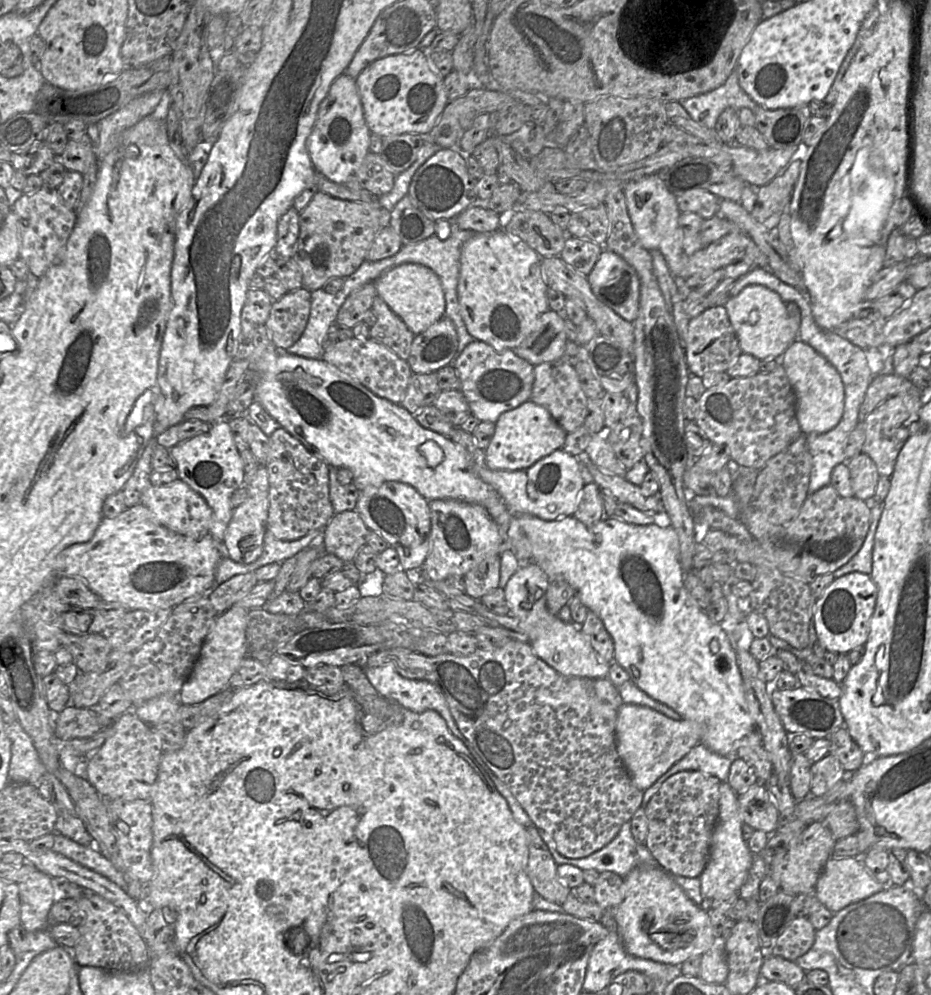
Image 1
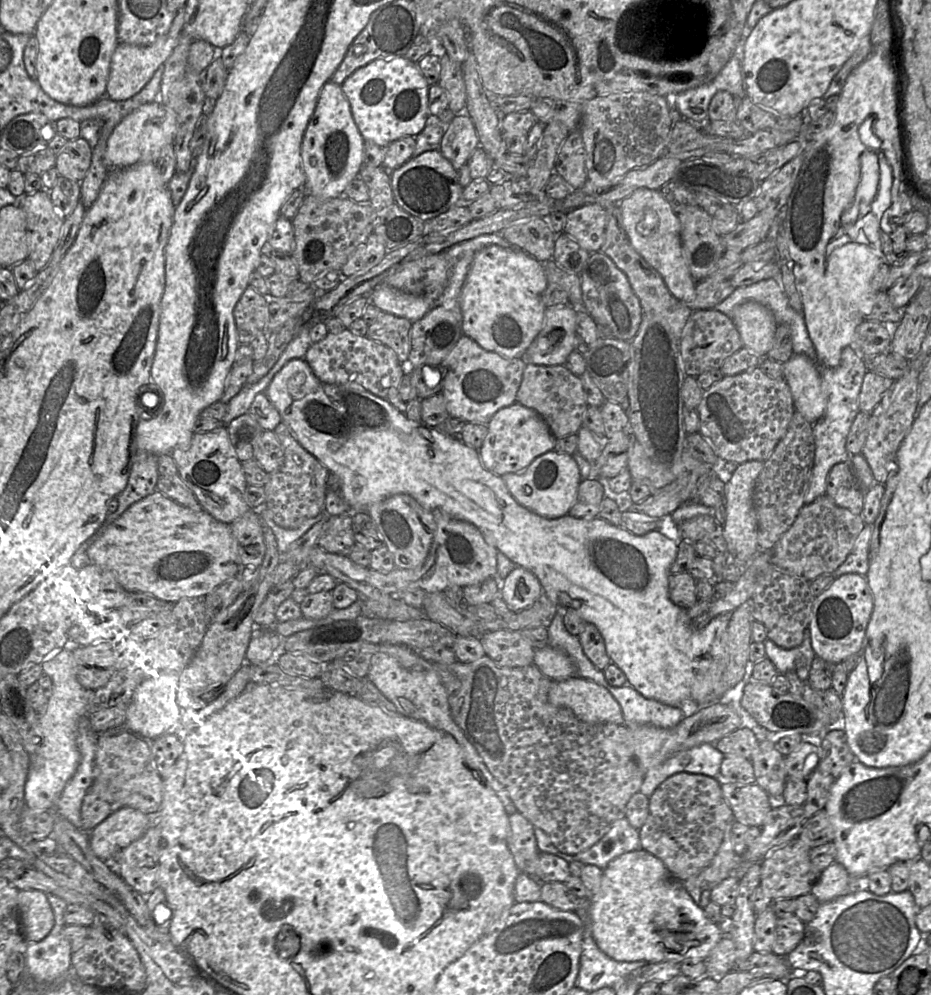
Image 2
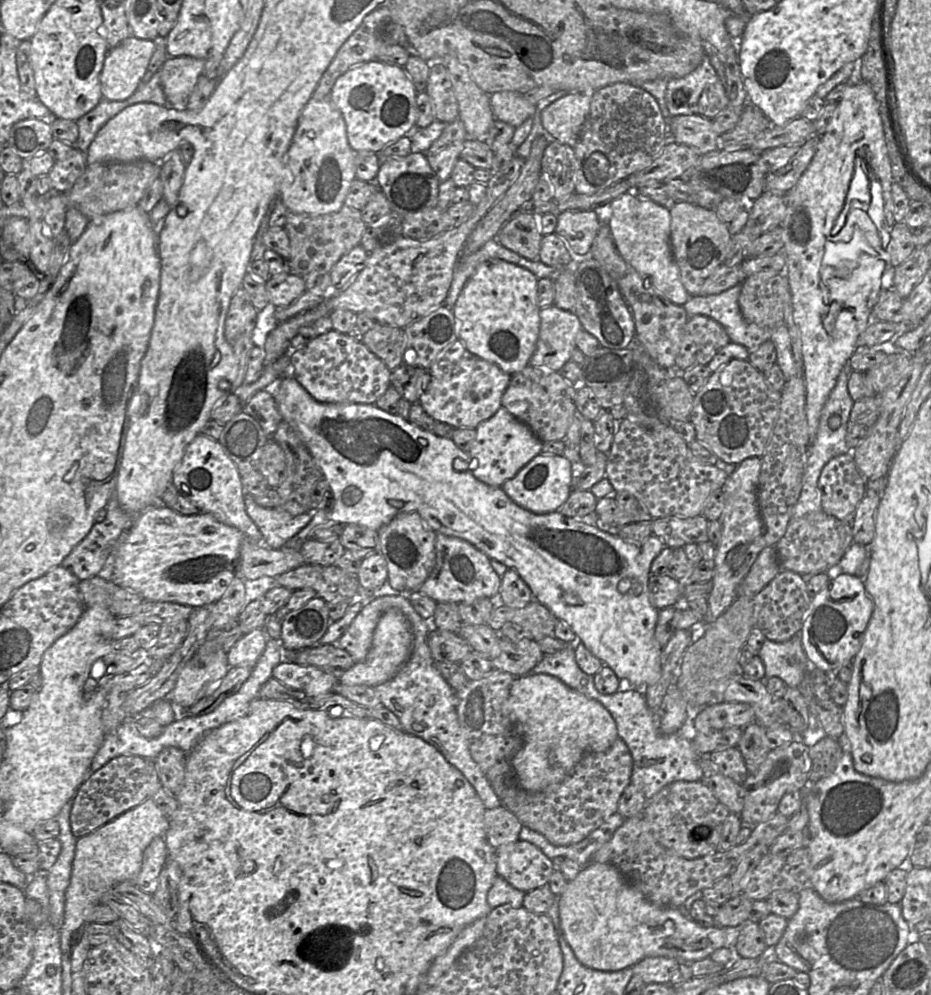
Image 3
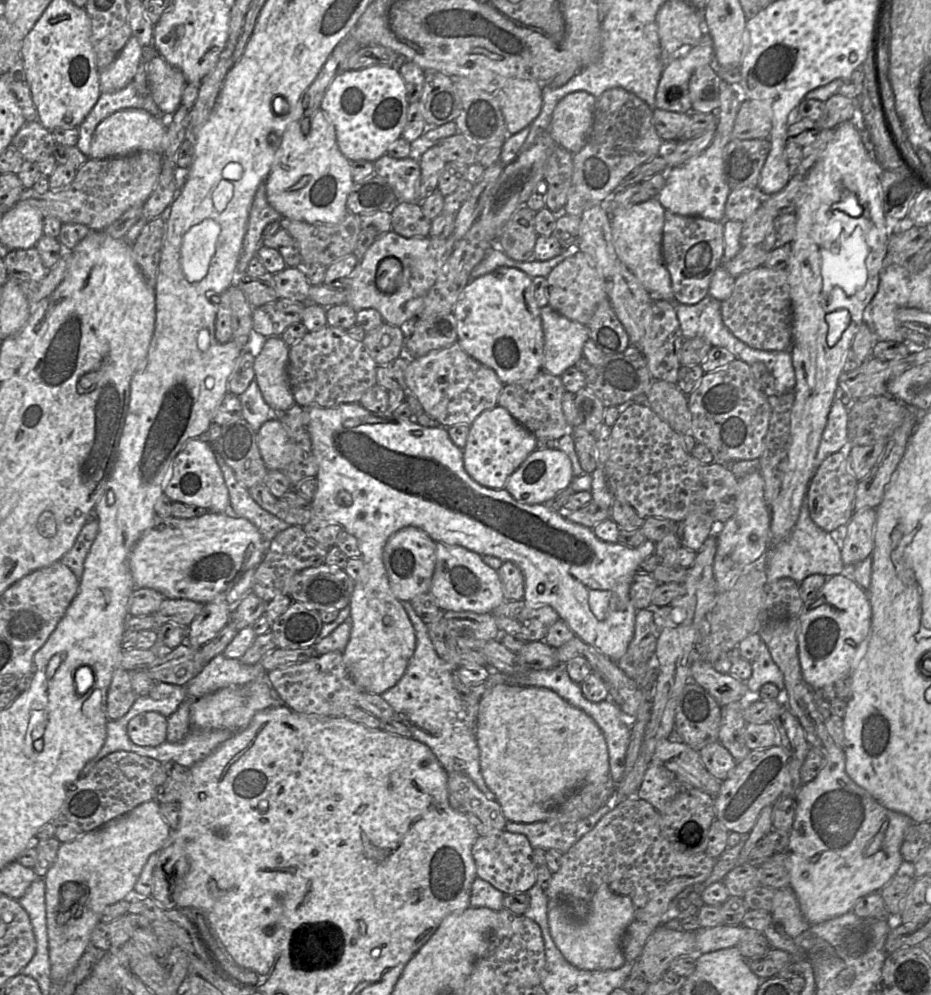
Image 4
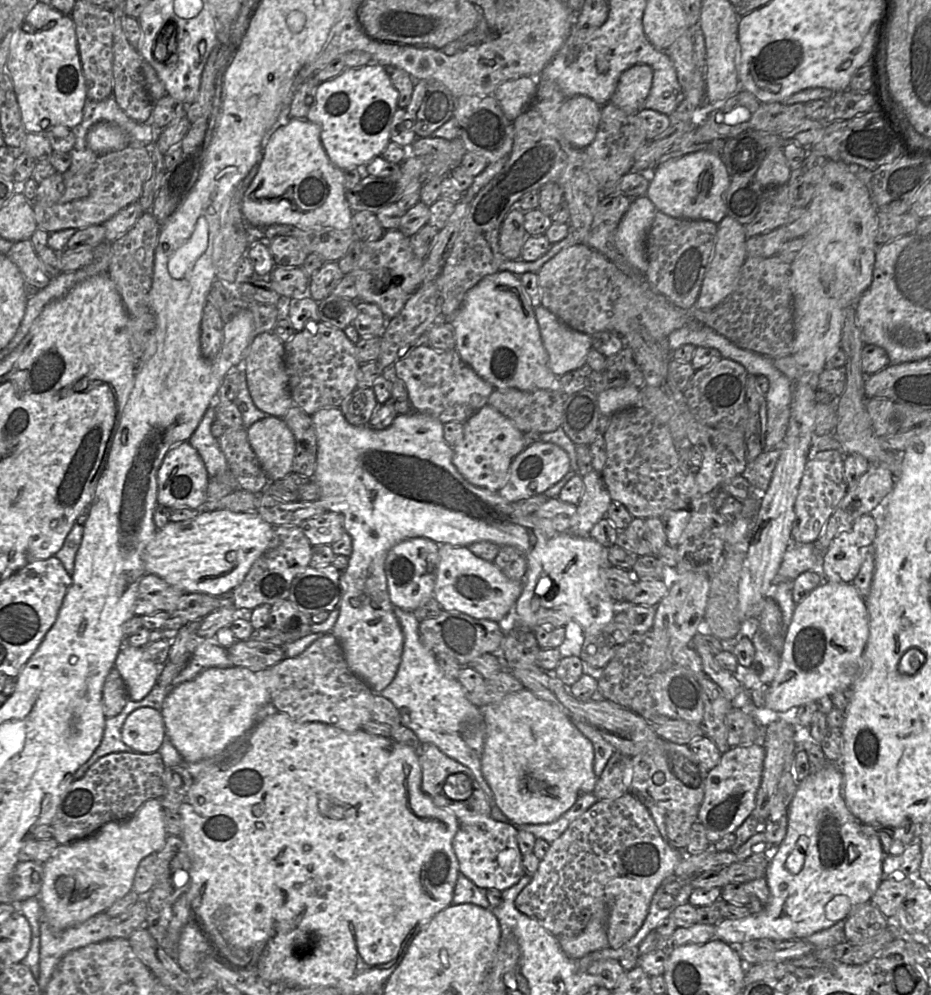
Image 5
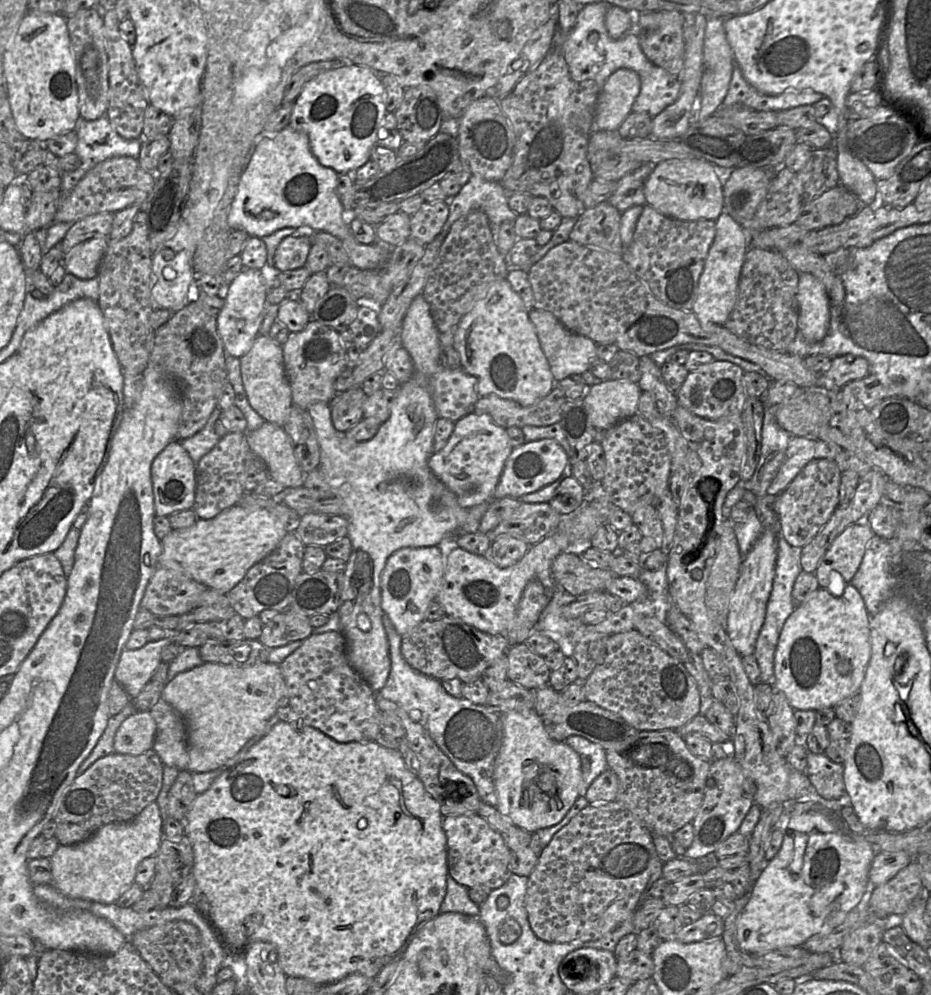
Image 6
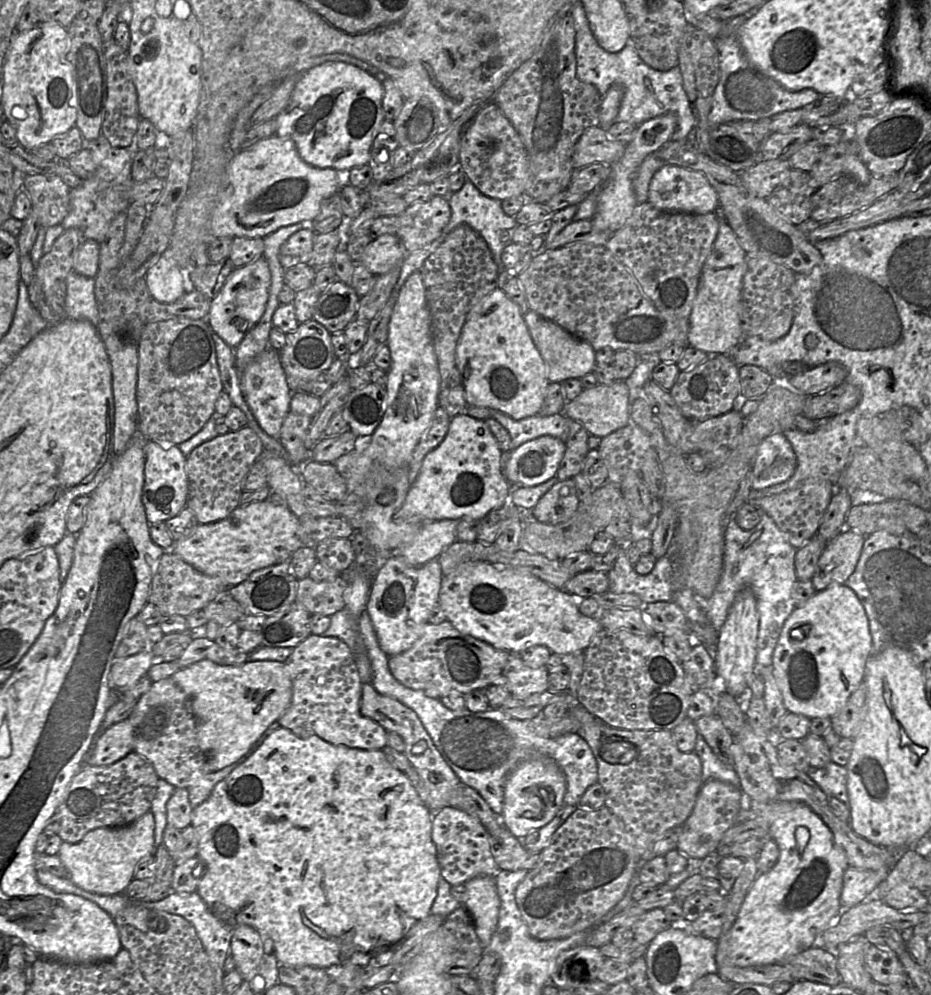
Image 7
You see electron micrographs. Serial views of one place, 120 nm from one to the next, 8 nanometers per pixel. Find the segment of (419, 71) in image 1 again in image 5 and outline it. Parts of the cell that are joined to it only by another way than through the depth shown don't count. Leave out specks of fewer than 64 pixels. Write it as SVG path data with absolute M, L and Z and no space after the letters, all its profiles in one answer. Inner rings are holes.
M379 63L349 68L316 89L306 119L320 127L322 146L330 161L339 169L369 164L390 142L391 123L398 109L398 92L391 83L388 69Z

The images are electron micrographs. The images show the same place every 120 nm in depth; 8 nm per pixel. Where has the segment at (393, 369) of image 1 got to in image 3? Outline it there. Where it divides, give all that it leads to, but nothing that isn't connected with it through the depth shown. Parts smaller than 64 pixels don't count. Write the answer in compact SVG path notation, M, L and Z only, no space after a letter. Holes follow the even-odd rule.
M332 329L319 334L303 347L290 350L289 356L289 374L318 402L375 404L391 386L392 370L362 341L355 340L348 333Z

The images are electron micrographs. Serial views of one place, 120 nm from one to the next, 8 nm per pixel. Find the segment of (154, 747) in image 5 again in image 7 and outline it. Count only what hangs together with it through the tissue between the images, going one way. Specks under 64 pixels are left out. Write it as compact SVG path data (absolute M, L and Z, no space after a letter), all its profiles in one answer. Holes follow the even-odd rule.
M125 719L106 729L96 740L94 747L91 744L91 756L87 765L105 766L113 764L134 750L134 729L129 719Z

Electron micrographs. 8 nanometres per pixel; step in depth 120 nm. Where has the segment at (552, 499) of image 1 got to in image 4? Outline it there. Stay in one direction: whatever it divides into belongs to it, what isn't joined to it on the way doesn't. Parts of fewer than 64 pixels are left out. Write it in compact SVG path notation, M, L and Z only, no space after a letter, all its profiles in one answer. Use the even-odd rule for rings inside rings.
M536 449L509 476L504 489L517 501L534 505L544 504L565 489L573 479L572 464L559 449Z

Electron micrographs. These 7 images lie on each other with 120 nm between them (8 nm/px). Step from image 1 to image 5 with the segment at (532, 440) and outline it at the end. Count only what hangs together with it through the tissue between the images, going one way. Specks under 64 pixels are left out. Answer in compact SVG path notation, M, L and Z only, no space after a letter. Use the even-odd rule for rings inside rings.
M486 404L464 422L463 437L453 447L452 462L469 483L498 492L508 478L511 463L524 449L523 432L509 418Z

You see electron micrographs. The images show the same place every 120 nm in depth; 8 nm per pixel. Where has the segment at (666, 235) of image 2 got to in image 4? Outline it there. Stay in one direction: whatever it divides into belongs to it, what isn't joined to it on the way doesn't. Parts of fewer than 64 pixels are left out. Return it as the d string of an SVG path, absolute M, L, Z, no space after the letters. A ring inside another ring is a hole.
M656 197L628 207L619 207L611 218L612 238L619 259L637 277L654 299L674 301L671 276L662 256L665 208Z

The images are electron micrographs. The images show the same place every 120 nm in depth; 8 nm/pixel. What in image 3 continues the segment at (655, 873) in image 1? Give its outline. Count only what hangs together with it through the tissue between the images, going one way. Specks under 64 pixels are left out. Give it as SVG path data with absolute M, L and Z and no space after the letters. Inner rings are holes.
M588 863L583 866L577 877L568 881L565 891L557 896L556 902L565 941L582 965L595 970L619 971L647 957L668 957L691 964L710 957L731 942L731 933L726 928L703 927L685 917L679 908L660 907L651 903L618 869L609 864Z

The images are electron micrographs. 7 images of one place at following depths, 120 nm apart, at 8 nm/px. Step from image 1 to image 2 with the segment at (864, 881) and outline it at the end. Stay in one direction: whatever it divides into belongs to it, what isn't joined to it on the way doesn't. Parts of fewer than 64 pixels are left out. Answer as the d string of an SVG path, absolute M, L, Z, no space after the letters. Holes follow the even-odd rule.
M834 862L819 874L810 894L821 904L851 894L860 887L861 880L852 877L844 866Z

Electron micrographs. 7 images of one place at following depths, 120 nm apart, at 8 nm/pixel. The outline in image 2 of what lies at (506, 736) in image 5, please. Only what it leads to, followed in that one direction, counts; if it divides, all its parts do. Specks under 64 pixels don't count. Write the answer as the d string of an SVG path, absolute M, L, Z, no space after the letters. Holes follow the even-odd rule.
M573 677L552 681L547 700L553 706L570 709L585 723L624 724L620 705L615 698L605 687L588 679Z

